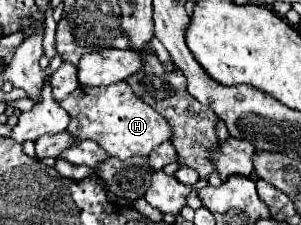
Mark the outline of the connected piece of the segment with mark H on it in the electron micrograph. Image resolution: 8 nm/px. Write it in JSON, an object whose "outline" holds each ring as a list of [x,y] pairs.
{"outline":[[[115,83],[109,87],[77,87],[63,101],[57,101],[71,117],[67,131],[77,139],[93,139],[105,149],[109,157],[129,159],[135,155],[147,155],[151,149],[159,147],[163,141],[171,139],[167,119],[155,113],[147,103],[143,103],[127,83]]]}

